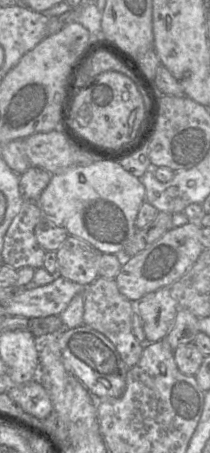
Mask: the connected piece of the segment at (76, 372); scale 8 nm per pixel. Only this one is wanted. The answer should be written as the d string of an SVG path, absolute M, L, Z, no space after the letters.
M82 324L64 329L57 334L61 359L67 370L74 375L97 400L120 397L125 390L128 368L114 344L102 333Z

